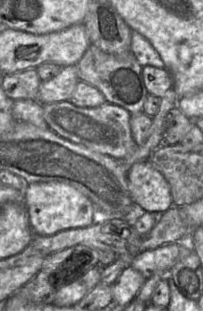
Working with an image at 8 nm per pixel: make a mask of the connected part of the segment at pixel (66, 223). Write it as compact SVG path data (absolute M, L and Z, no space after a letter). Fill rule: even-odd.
M62 183L27 184L23 190L23 206L35 236L52 236L64 230L89 227L99 218L85 195Z

